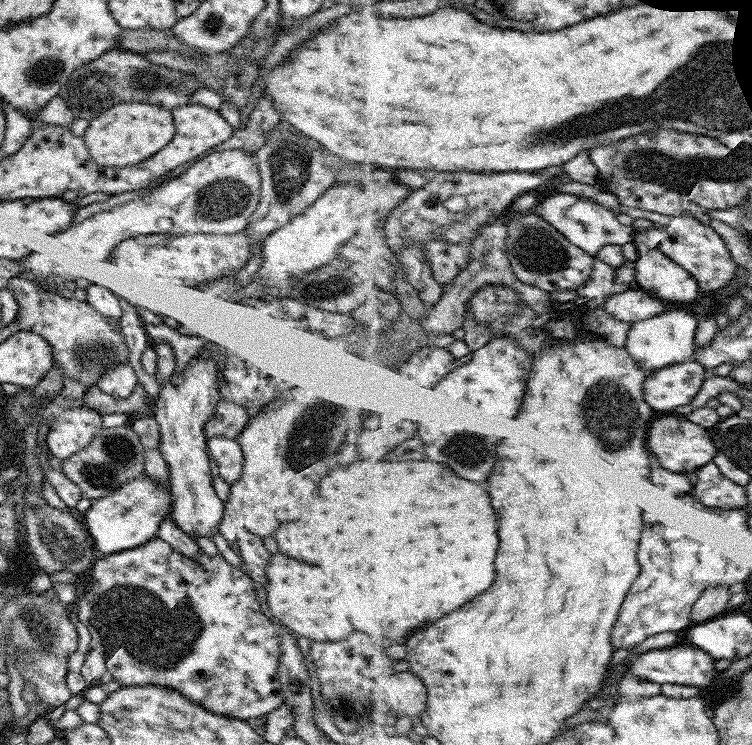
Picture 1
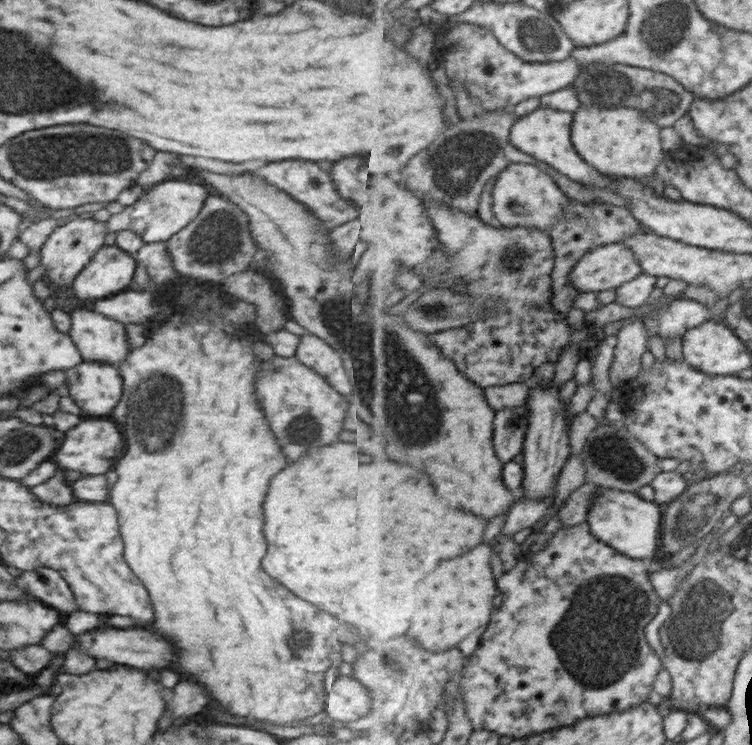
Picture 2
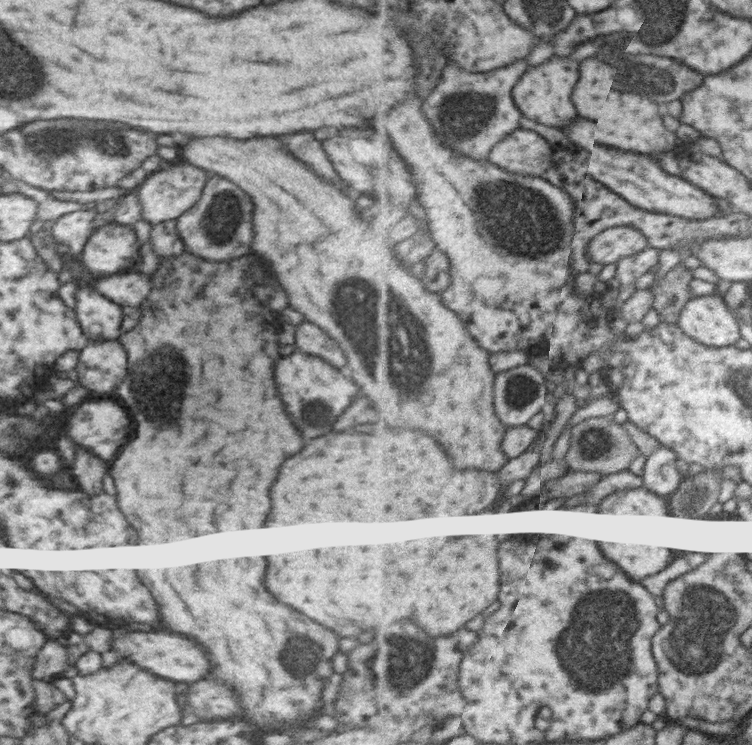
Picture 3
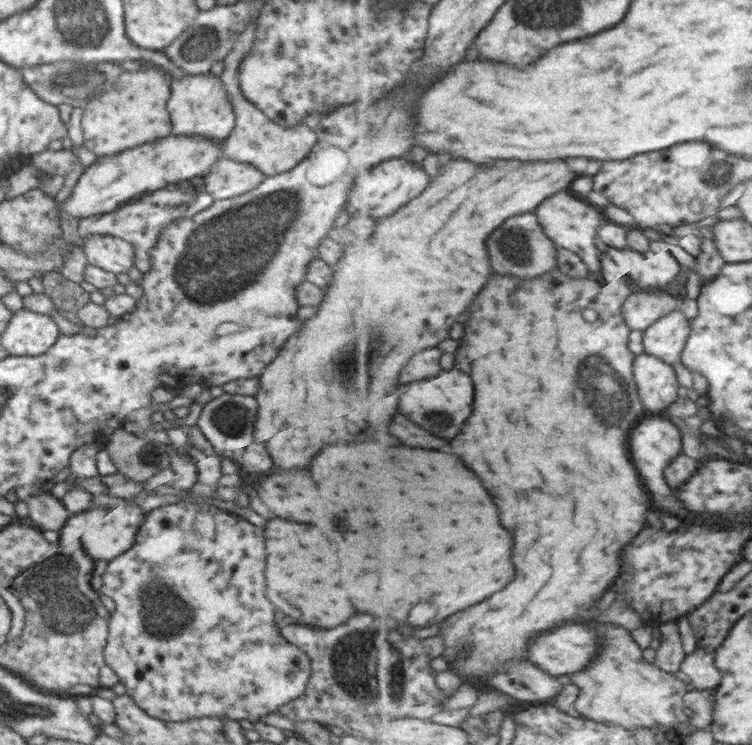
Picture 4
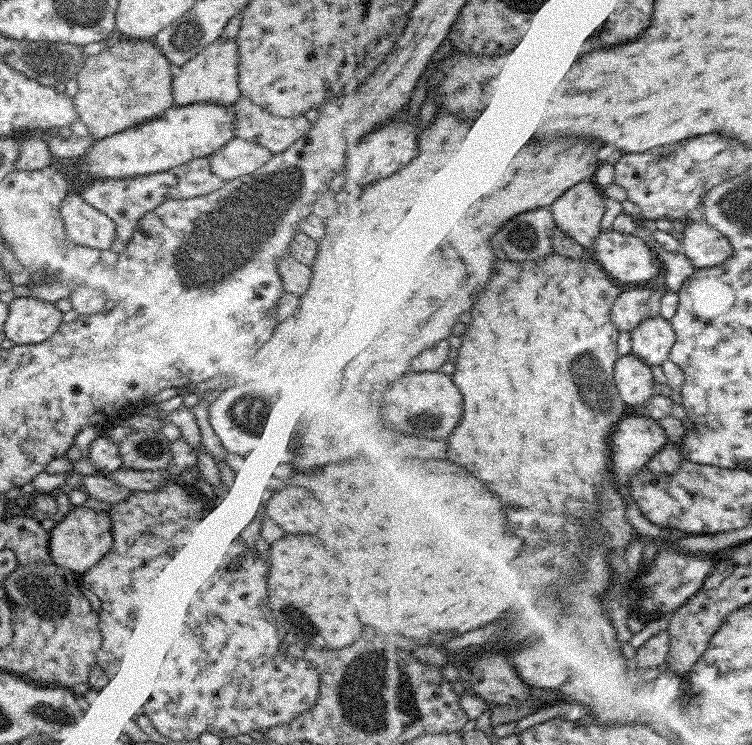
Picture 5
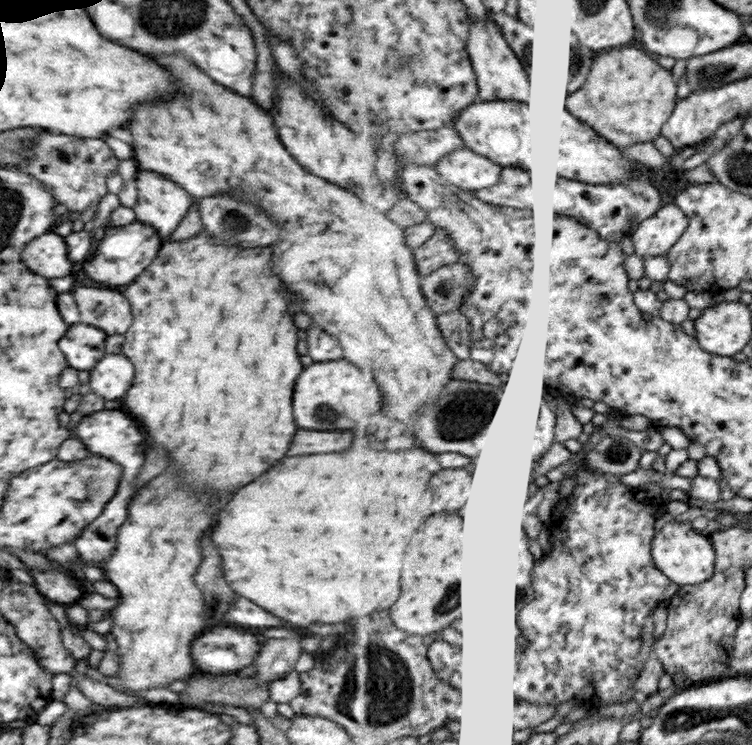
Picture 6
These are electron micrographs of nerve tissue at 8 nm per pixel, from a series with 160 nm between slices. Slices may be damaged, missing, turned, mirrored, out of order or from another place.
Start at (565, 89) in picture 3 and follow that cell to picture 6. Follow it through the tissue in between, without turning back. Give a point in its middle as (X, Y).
(500, 74)

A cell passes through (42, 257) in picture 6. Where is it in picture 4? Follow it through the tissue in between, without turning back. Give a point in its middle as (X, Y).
(739, 242)

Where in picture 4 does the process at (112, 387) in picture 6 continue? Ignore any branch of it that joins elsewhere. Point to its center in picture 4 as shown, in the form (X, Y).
(657, 381)

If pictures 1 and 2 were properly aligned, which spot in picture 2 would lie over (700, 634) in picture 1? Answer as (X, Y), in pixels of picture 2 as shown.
(54, 616)

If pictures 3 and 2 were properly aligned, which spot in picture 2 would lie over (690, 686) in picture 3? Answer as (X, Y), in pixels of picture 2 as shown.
(692, 670)

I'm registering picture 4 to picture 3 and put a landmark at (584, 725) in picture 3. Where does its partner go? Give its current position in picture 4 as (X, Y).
(174, 698)

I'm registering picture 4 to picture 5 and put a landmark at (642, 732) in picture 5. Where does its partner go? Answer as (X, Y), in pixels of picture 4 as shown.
(639, 719)

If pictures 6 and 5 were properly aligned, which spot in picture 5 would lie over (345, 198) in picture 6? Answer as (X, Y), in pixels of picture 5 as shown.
(373, 184)

